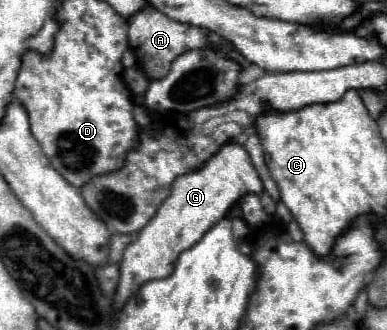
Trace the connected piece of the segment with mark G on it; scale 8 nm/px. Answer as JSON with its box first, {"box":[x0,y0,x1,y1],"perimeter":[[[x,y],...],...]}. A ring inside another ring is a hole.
{"box":[116,140,262,306],"perimeter":[[[236,140],[224,144],[198,170],[176,178],[170,196],[164,200],[156,216],[148,222],[148,226],[144,226],[144,230],[140,230],[138,238],[124,250],[118,282],[120,294],[116,290],[116,306],[124,306],[124,302],[140,288],[140,284],[154,278],[166,278],[172,272],[178,254],[194,246],[246,194],[262,194],[262,180],[244,144]]]}

